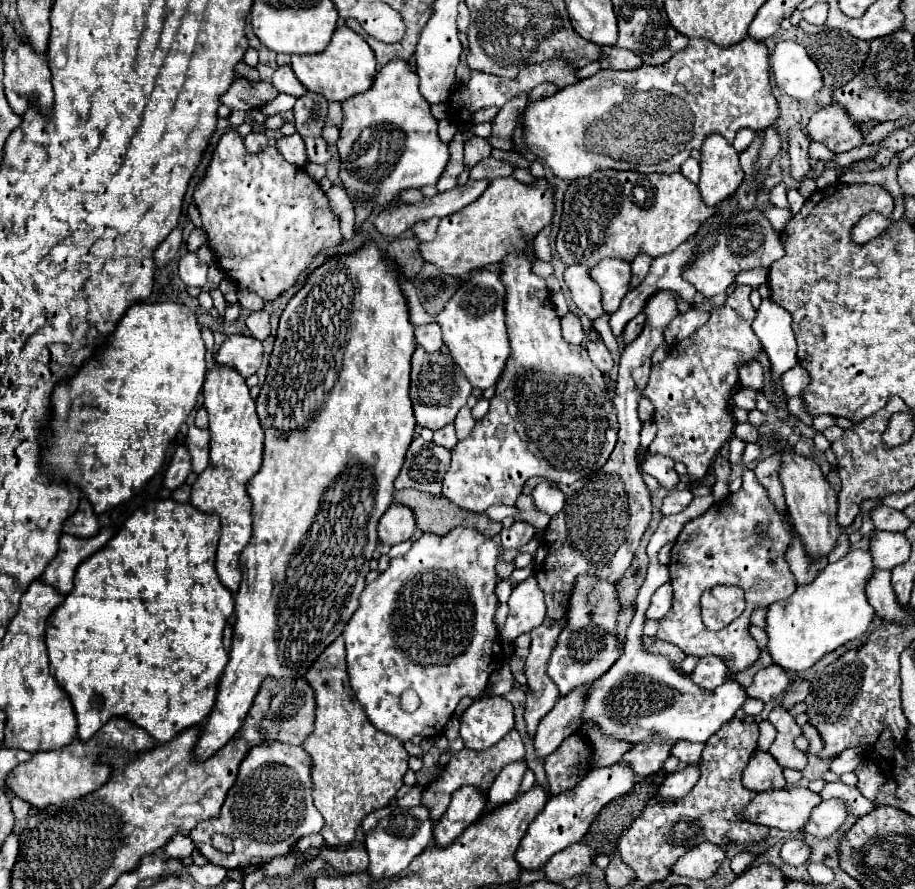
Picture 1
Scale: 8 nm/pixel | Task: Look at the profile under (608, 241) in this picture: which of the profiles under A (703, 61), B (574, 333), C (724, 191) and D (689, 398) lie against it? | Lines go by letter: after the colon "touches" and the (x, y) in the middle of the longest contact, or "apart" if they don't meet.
A: touches (625, 170)
B: apart
C: touches (703, 198)
D: apart

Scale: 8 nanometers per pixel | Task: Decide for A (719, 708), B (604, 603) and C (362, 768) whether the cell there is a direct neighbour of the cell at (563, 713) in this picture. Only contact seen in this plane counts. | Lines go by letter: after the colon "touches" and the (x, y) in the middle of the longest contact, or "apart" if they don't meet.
A: touches (578, 714)
B: touches (569, 692)
C: apart

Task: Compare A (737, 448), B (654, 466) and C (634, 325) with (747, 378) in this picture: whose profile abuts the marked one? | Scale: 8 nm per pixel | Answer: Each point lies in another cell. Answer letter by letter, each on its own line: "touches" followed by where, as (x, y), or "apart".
A: apart
B: apart
C: apart

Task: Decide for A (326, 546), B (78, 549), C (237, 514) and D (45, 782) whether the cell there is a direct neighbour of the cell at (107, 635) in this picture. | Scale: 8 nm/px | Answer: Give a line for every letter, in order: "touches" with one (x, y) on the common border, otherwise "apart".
A: touches (217, 691)
B: touches (85, 560)
C: touches (217, 544)
D: touches (83, 740)

